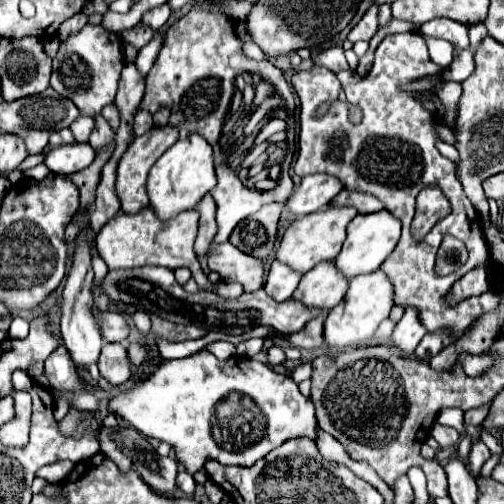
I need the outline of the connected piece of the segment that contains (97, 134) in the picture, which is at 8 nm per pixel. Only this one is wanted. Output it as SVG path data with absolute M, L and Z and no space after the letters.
M95 116L95 122L97 122L97 126L95 126L95 130L93 130L91 138L89 138L89 144L91 144L95 150L101 150L101 148L105 148L105 146L109 146L109 144L113 142L115 132L113 132L111 126L103 120L103 116Z

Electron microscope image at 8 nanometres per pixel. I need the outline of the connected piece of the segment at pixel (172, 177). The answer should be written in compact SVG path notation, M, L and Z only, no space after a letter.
M189 134L183 140L177 140L165 154L153 164L147 178L149 202L155 208L161 220L175 218L179 212L195 208L195 204L215 188L215 164L211 144L201 134Z

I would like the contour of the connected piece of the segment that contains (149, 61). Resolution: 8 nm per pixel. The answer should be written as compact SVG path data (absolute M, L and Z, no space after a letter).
M155 34L153 40L151 40L145 48L139 50L139 56L137 56L137 60L135 60L135 66L137 66L137 70L139 70L141 76L147 76L147 72L151 70L155 58L157 58L157 54L159 54L161 42L163 42L163 36L161 36L161 34Z

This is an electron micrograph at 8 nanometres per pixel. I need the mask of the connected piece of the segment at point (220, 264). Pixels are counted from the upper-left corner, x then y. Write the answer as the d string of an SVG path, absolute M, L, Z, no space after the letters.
M225 242L213 248L209 256L209 268L219 272L221 280L225 282L243 284L245 292L255 292L263 288L265 270L261 266L261 260L249 254L243 254L231 242Z

